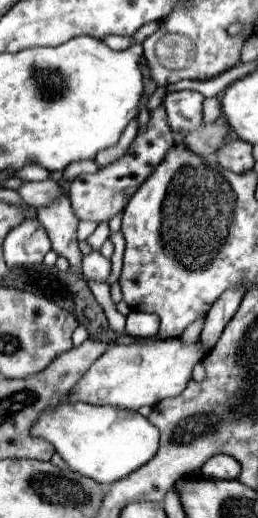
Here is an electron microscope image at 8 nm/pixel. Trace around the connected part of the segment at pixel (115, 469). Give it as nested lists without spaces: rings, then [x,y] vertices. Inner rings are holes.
[[[64,398],[58,406],[48,406],[30,428],[32,438],[46,440],[62,456],[70,470],[100,484],[116,482],[146,464],[158,450],[160,432],[142,414],[118,406],[94,406]]]

